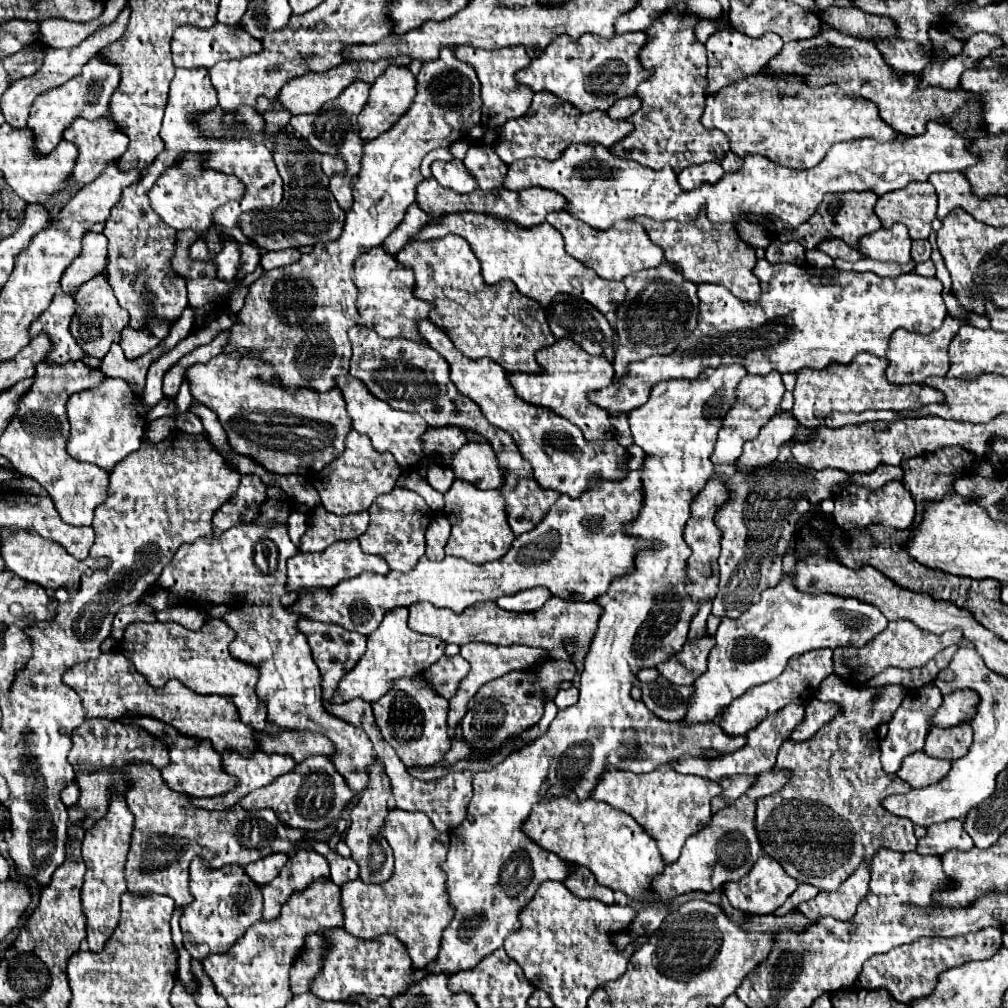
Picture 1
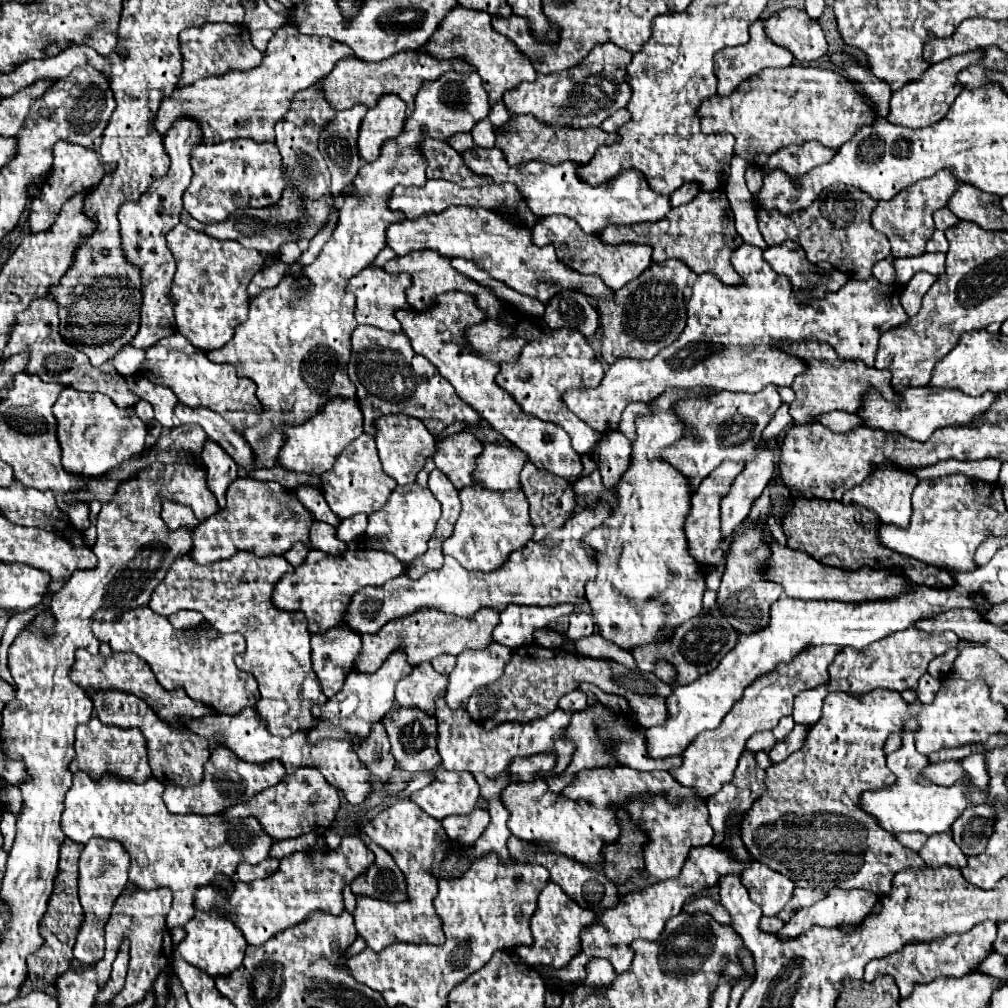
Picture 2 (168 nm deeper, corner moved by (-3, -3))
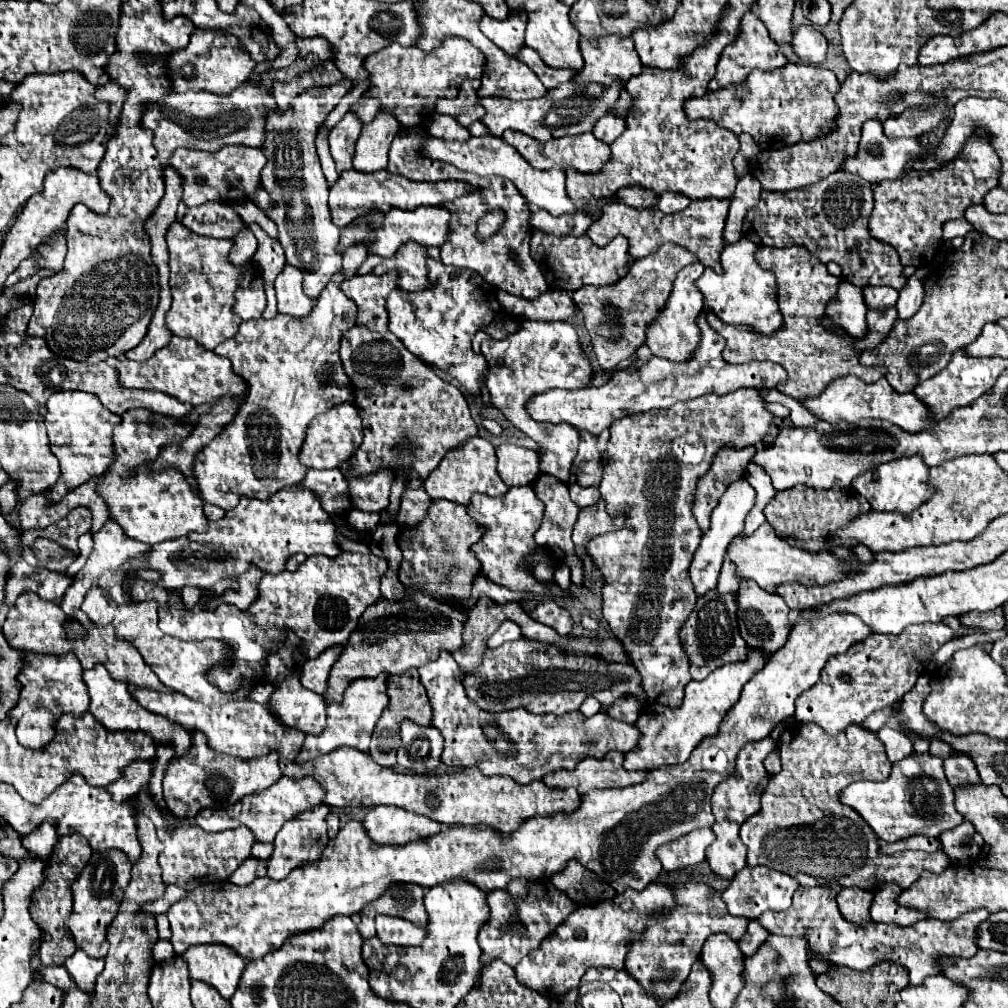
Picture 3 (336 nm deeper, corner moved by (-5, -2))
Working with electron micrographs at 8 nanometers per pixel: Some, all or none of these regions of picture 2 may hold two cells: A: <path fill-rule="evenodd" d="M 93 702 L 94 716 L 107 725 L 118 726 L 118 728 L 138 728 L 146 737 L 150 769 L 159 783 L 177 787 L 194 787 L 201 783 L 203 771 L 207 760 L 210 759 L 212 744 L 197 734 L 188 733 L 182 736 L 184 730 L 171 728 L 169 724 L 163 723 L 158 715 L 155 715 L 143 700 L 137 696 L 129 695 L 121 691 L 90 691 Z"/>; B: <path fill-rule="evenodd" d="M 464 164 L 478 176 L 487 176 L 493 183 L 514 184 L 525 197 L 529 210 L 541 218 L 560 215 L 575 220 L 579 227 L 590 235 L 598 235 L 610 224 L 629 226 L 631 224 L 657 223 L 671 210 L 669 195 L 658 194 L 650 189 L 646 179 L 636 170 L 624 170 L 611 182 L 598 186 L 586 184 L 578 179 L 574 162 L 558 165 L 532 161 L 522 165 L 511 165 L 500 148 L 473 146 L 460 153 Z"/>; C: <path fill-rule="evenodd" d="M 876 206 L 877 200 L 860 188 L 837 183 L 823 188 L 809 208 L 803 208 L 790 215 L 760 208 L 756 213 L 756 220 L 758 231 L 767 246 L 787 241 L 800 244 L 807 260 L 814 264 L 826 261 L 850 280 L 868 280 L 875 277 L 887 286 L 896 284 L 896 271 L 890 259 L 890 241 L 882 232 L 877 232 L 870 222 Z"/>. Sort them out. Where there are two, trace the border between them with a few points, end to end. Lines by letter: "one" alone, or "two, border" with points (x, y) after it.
A: one
B: one
C: two, border (889, 258), (885, 257), (879, 260), (872, 267), (871, 274), (873, 276)

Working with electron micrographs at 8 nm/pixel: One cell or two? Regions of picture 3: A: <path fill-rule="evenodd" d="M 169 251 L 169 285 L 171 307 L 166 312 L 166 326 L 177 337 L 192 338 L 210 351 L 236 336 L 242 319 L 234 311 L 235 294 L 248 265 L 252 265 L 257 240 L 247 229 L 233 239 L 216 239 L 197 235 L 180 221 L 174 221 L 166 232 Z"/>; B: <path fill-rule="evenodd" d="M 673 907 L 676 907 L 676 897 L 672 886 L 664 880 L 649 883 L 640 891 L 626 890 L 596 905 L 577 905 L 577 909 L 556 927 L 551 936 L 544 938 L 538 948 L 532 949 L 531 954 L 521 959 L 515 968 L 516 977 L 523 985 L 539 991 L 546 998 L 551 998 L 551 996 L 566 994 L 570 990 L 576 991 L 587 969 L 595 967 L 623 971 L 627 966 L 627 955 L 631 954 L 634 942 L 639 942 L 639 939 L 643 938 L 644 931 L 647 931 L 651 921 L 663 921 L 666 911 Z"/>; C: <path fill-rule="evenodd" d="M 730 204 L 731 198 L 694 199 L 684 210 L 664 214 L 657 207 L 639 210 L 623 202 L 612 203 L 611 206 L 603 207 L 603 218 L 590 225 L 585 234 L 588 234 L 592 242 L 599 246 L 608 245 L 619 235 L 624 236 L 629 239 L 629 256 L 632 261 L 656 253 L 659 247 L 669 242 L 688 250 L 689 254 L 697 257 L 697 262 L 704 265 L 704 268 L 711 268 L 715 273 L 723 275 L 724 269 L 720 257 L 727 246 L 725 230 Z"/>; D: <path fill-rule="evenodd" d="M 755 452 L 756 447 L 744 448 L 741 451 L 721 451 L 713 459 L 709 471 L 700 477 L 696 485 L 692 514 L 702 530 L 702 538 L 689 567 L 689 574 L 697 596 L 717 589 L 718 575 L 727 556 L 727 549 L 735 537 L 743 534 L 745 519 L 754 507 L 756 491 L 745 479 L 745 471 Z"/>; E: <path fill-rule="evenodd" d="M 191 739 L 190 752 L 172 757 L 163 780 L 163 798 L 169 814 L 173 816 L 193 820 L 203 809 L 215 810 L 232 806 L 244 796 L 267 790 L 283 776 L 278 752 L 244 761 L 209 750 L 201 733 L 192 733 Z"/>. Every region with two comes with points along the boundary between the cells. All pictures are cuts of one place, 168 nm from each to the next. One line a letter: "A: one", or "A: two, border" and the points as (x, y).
A: two, border (234, 240), (229, 258), (237, 265), (244, 267)
B: one
C: one
D: two, border (744, 477), (737, 478), (723, 491), (718, 502), (711, 510), (709, 527), (702, 534)
E: one

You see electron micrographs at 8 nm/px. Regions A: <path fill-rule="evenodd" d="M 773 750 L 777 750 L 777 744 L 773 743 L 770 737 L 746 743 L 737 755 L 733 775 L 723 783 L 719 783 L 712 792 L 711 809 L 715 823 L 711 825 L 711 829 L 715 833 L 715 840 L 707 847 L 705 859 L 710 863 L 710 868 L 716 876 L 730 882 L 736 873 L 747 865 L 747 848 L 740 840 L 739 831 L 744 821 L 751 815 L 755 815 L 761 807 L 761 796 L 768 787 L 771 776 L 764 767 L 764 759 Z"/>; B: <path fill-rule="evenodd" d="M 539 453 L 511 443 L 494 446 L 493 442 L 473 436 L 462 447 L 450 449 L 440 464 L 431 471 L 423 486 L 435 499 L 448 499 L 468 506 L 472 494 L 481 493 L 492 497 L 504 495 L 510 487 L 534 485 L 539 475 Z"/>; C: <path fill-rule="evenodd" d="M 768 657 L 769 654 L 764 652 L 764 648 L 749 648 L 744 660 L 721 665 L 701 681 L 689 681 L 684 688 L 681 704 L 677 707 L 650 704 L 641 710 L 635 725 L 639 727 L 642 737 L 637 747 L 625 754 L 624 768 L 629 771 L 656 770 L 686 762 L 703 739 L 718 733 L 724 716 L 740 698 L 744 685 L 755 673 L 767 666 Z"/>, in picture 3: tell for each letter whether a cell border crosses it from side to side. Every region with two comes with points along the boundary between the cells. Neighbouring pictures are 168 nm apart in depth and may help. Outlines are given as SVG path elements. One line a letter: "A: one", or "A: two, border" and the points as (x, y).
A: one
B: two, border (495, 446), (496, 472), (509, 487)
C: one

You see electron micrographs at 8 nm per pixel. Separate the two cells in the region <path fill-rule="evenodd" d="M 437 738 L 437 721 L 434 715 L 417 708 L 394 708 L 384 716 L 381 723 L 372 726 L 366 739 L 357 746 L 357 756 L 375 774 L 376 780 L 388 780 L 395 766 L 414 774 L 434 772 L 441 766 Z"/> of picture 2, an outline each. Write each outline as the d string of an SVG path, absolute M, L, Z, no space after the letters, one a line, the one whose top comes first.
M399 708L388 712L381 721L391 745L391 754L398 768L412 773L431 772L441 766L437 749L437 721L434 715L426 714L417 708Z
M381 723L374 724L366 739L357 746L357 756L375 774L376 780L388 780L397 766L386 729Z

